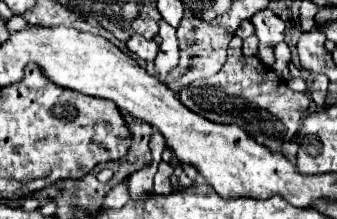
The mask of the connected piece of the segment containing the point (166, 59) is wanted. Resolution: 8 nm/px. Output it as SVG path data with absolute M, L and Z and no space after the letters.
M160 20L160 36L162 36L162 44L160 44L160 52L154 60L154 76L162 78L168 76L168 72L172 68L176 68L176 60L178 60L178 40L176 40L176 30L166 22Z

